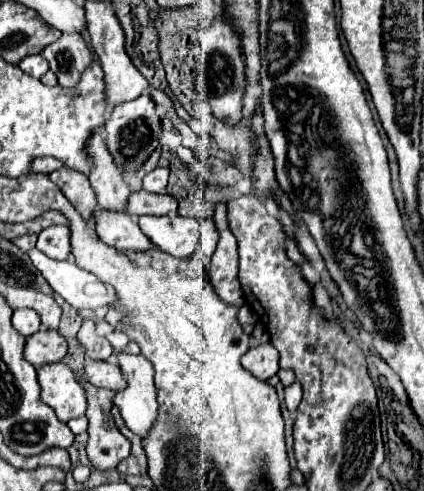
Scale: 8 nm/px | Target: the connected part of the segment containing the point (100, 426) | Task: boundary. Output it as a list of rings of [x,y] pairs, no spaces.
[[[84,376],[78,382],[82,384],[88,396],[88,410],[86,410],[86,418],[90,422],[88,424],[90,438],[86,444],[88,458],[96,468],[110,470],[130,454],[130,442],[120,434],[110,414],[112,398],[116,396],[116,392],[100,390],[90,382],[86,382]]]

